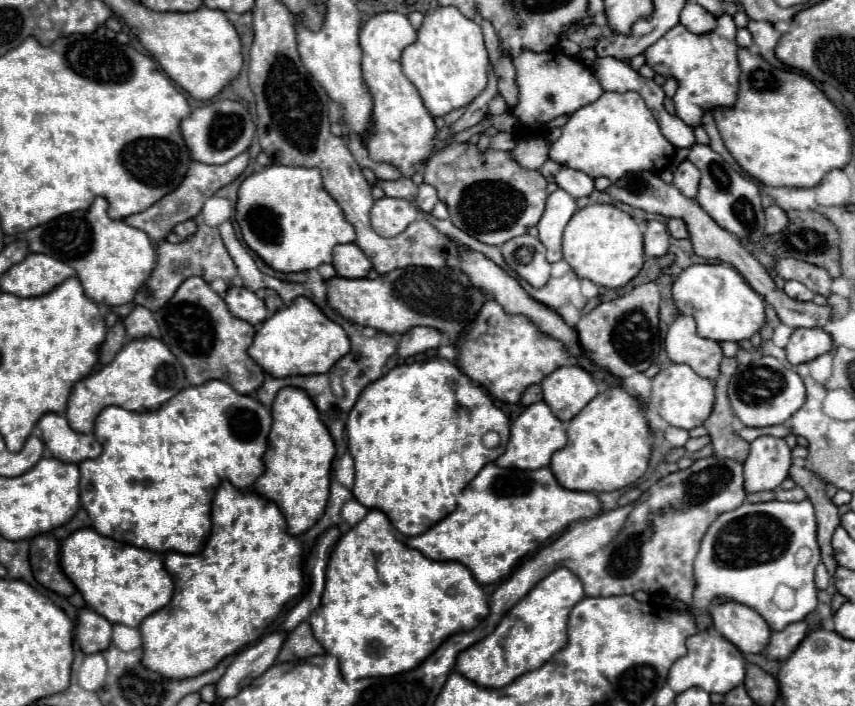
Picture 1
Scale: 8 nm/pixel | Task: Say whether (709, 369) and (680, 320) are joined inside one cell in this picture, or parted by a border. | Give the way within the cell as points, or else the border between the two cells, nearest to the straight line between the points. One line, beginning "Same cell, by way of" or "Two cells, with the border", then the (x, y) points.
Same cell, by way of (699, 369)

